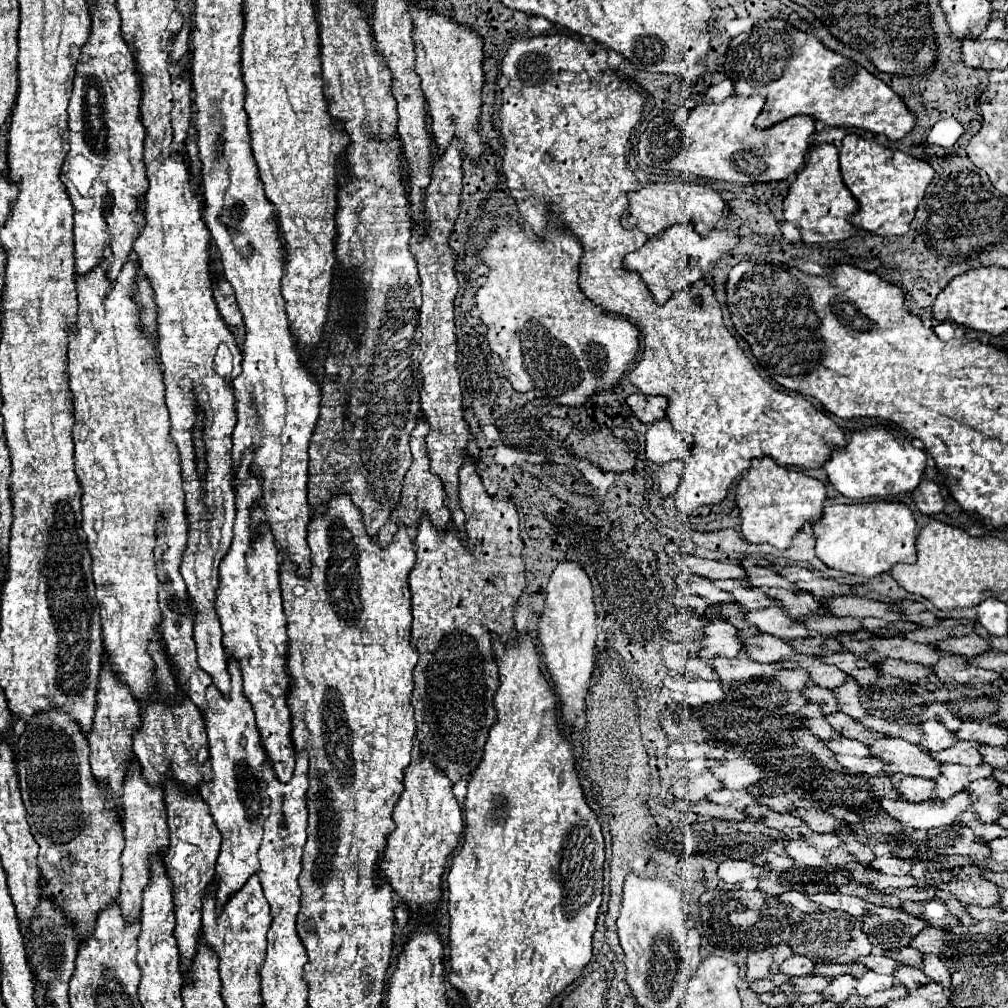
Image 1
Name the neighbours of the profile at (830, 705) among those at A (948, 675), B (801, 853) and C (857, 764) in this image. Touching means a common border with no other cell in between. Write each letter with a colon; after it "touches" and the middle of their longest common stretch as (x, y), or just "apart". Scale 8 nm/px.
A: apart
B: apart
C: apart

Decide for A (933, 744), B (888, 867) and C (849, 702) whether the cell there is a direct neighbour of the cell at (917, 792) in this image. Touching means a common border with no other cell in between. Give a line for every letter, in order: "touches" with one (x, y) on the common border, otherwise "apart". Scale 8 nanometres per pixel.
A: apart
B: apart
C: apart

